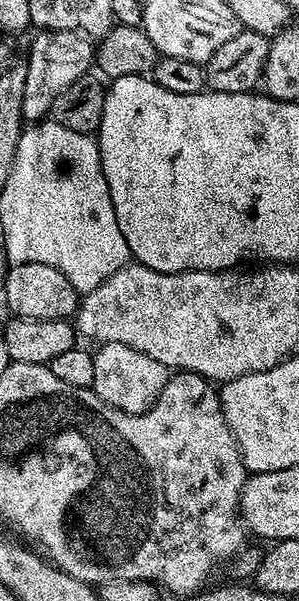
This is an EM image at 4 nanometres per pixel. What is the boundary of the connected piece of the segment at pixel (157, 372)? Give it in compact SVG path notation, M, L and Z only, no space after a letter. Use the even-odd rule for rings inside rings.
M103 343L93 352L96 365L96 377L93 390L108 405L120 409L124 413L142 415L160 397L168 378L168 368L160 365L148 353L140 349L132 349L119 343Z

